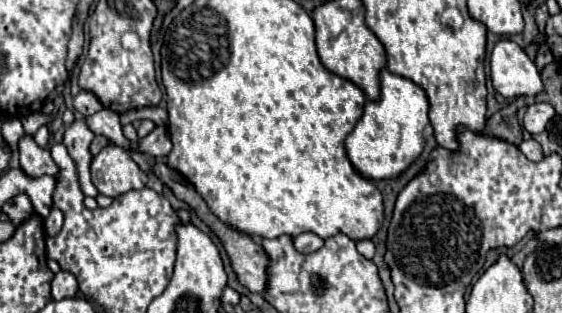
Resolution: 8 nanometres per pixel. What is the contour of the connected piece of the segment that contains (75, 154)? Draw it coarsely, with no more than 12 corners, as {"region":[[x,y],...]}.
{"region":[[85,118],[65,130],[63,144],[77,164],[85,196],[99,192],[89,178],[89,144],[95,138]]}

